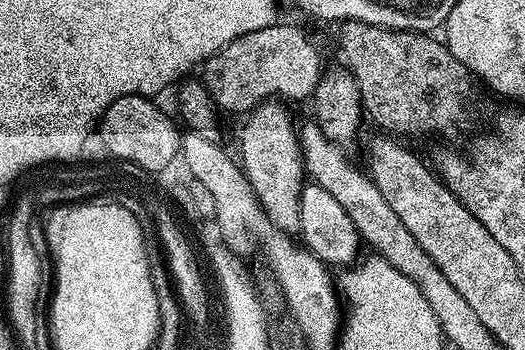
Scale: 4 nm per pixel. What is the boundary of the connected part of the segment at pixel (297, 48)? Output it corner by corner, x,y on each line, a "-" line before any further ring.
276,23
261,31
247,31
245,35
234,37
233,43
220,53
208,56
201,72
201,80
209,95
224,114
247,115
268,99
292,103
303,101
306,97
307,100
314,98
325,64
318,43
310,41
305,30
295,25

